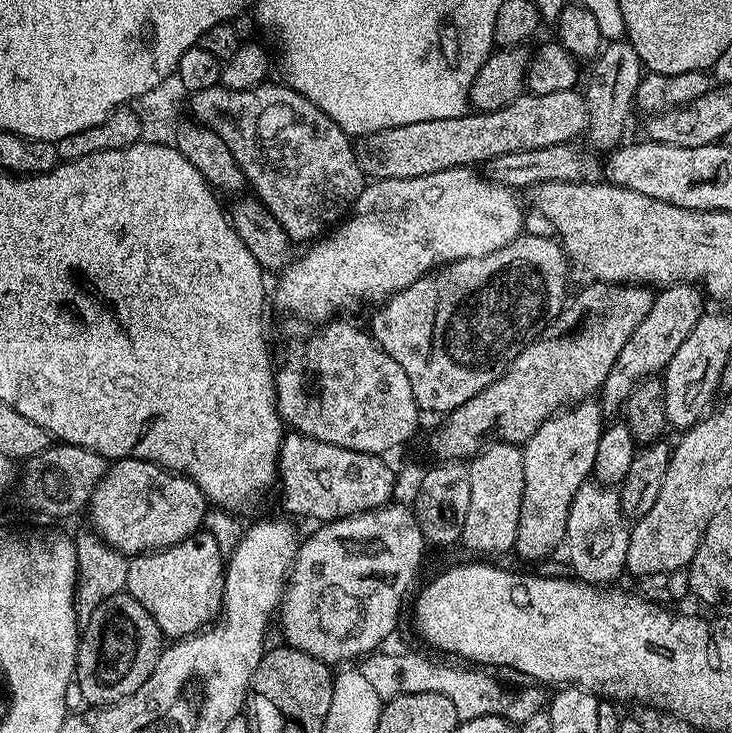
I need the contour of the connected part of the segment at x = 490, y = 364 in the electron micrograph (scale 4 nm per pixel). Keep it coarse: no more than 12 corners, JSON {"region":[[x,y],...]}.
{"region":[[521,234],[383,301],[370,332],[447,414],[564,311],[569,257]]}

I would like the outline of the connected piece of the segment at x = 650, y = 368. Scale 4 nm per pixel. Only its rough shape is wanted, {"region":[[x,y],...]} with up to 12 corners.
{"region":[[694,284],[657,293],[602,389],[623,409],[641,380],[663,373],[705,315]]}

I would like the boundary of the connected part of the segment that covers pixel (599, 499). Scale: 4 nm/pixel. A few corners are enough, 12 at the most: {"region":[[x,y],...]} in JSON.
{"region":[[615,487],[574,494],[563,547],[575,579],[625,575],[629,525]]}

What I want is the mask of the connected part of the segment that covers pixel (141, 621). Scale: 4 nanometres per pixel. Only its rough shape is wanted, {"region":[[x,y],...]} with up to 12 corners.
{"region":[[127,591],[78,636],[84,704],[134,694],[162,651],[158,622]]}

